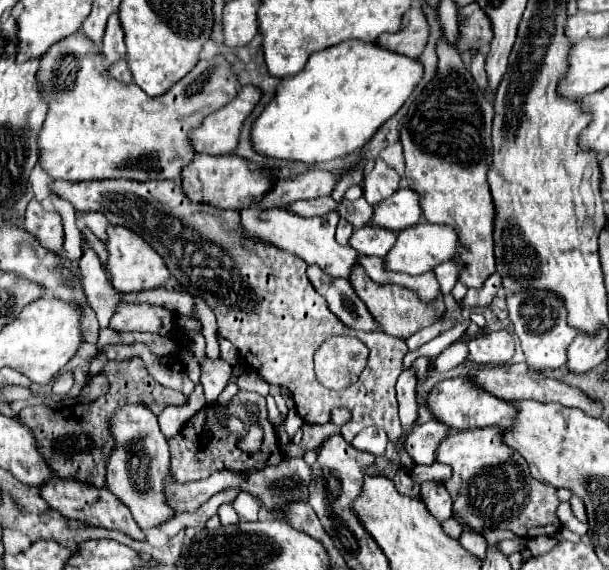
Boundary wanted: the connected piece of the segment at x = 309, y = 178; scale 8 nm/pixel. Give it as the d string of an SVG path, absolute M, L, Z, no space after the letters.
M309 170L293 180L279 180L257 204L259 210L287 208L295 200L311 200L319 196L329 196L337 184L339 176L325 170Z

